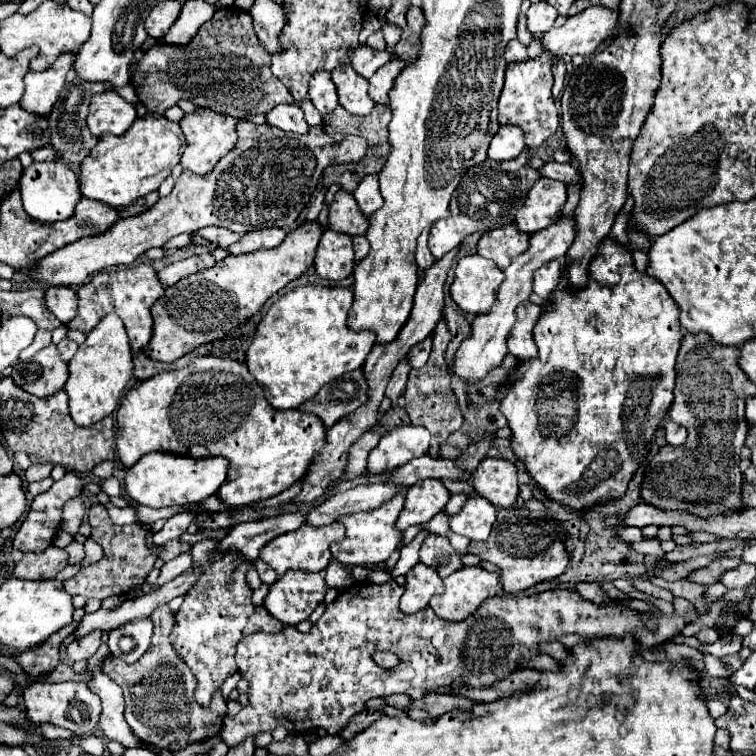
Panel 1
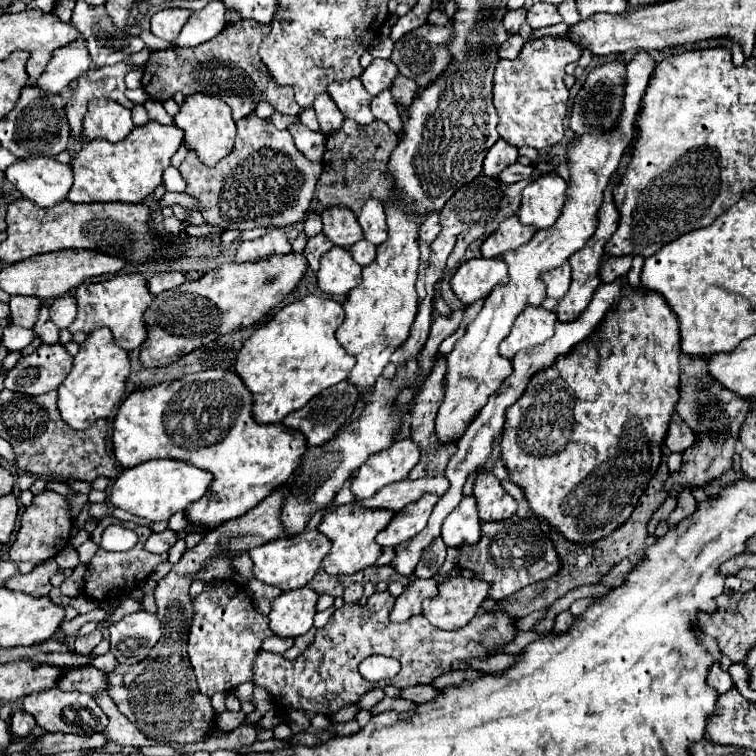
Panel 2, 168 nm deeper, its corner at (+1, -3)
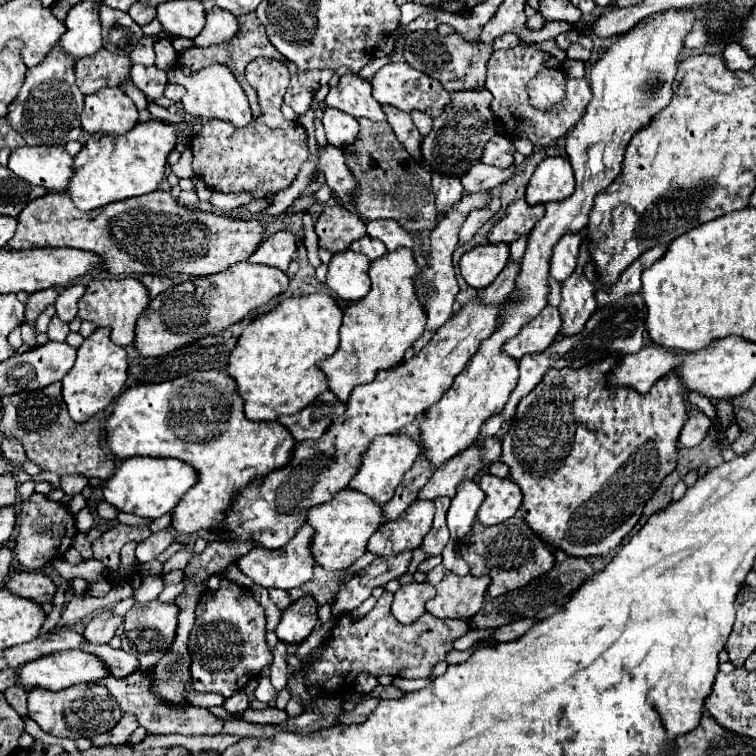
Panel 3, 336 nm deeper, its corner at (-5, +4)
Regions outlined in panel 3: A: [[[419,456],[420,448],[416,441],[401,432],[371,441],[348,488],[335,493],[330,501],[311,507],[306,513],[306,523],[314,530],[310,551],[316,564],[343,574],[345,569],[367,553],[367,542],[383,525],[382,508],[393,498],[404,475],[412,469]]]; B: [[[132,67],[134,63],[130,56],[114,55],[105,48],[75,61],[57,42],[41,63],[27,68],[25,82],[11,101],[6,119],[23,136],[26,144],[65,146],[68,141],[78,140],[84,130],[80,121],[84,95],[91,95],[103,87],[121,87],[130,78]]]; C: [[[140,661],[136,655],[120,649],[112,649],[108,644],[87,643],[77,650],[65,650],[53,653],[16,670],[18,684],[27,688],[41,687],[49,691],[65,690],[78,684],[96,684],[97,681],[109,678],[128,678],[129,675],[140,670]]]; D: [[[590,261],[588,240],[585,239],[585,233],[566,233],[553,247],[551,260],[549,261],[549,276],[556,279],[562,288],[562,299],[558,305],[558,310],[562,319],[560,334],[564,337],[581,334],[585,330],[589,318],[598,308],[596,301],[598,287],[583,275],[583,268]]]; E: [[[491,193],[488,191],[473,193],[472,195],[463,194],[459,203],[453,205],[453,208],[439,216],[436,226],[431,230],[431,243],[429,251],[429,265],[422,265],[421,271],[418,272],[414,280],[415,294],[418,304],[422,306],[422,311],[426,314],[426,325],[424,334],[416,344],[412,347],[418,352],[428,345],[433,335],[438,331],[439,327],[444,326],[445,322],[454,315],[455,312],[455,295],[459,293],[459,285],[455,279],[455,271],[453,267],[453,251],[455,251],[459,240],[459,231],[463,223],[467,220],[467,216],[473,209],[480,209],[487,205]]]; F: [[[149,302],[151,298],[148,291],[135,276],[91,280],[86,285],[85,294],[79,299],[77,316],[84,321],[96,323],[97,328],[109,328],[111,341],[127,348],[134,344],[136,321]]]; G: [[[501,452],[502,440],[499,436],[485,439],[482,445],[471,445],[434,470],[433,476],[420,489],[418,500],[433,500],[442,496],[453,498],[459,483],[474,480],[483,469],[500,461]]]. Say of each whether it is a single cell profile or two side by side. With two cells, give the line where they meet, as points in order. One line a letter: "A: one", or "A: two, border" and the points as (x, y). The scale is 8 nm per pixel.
A: two, border (347, 488), (358, 490), (382, 507)
B: two, border (75, 61), (73, 63), (75, 83), (84, 94)
C: two, border (79, 649), (96, 654), (112, 675)
D: two, border (585, 239), (580, 245), (576, 264), (572, 272), (561, 284)
E: one
F: one
G: one

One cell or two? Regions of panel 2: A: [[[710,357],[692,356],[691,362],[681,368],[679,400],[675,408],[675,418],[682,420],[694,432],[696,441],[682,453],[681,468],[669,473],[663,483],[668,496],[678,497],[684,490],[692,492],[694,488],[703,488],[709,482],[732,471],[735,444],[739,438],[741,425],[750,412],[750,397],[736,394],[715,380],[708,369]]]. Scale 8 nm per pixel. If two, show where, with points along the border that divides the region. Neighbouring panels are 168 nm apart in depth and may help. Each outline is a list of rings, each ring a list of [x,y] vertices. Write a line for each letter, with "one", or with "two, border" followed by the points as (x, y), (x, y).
A: one

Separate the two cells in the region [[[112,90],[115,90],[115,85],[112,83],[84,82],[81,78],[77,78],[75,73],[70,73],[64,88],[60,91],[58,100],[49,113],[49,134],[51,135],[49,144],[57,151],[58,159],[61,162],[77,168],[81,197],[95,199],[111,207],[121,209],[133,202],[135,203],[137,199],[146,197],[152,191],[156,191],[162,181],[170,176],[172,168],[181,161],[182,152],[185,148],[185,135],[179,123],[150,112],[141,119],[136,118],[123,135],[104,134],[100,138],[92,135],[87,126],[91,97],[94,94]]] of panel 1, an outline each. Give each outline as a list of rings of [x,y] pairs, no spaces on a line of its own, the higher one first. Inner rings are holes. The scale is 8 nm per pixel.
[[[75,73],[67,76],[66,84],[49,113],[49,134],[51,135],[49,144],[57,151],[58,159],[61,162],[78,168],[83,163],[84,157],[88,156],[90,150],[96,146],[98,137],[92,135],[87,126],[91,97],[94,94],[112,90],[115,90],[115,85],[109,82],[84,82],[81,78],[77,78]]]
[[[148,112],[145,117],[136,118],[123,135],[104,134],[98,138],[96,146],[77,168],[80,196],[119,209],[127,207],[160,187],[181,161],[184,148],[185,135],[180,124]]]

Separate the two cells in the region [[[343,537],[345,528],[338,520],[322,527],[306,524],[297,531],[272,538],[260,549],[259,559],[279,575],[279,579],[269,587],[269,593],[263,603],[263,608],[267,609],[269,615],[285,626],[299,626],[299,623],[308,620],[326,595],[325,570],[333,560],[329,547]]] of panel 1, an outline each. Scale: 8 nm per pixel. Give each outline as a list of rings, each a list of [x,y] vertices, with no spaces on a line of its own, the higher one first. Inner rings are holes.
[[[338,520],[331,525],[322,527],[313,527],[306,524],[297,531],[272,538],[260,549],[259,559],[262,559],[266,565],[274,569],[279,576],[286,574],[286,571],[289,570],[318,573],[325,571],[333,560],[329,550],[331,544],[340,541],[343,537],[345,537],[345,528]]]
[[[286,571],[269,587],[263,608],[285,626],[299,626],[324,601],[325,578],[325,571]]]

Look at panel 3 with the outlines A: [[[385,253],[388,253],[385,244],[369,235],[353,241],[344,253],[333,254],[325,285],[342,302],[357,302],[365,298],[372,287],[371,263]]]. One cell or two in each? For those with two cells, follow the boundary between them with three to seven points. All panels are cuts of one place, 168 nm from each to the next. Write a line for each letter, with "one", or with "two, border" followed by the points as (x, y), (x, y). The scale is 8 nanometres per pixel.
A: two, border (349, 250), (361, 252), (371, 262)

